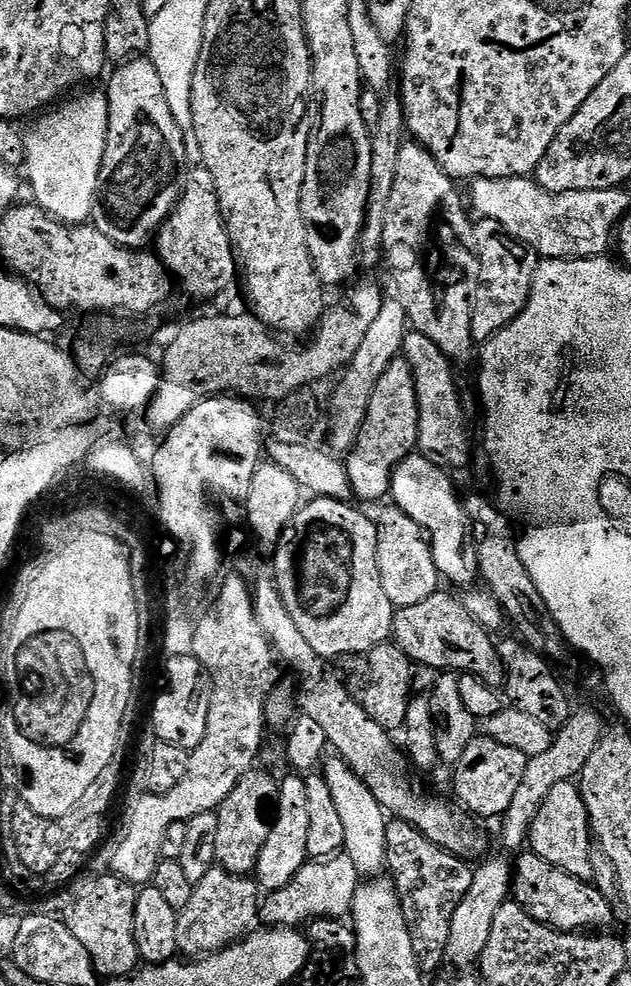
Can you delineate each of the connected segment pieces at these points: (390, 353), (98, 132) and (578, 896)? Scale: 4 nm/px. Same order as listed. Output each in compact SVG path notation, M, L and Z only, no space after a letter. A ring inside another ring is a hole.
M391 296L385 297L376 320L370 325L358 351L354 354L353 360L341 373L340 377L342 378L336 386L336 390L334 388L331 391L328 400L330 436L336 447L348 450L355 444L379 378L385 373L390 362L399 357L403 349L405 334L408 331L407 322L408 316L403 302L391 298Z
M90 90L57 103L51 110L37 115L31 121L32 129L23 137L22 161L32 183L32 192L37 201L48 209L51 215L65 223L81 224L89 219L92 203L97 203L100 190L100 167L106 150L108 137L108 96L105 91Z
M521 851L514 870L514 894L527 907L542 908L554 915L561 927L570 930L583 929L582 926L606 924L612 918L611 901L593 883L587 884L564 870L557 861L550 861L536 852Z

